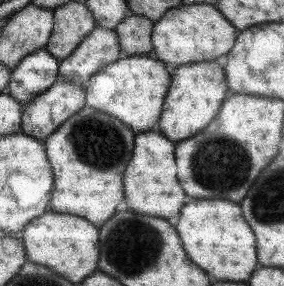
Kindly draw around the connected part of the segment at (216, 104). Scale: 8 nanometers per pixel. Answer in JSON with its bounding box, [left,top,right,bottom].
[156,60,229,144]

